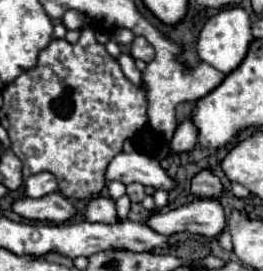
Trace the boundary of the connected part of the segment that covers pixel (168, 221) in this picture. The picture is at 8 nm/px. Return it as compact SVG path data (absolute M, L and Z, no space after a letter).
M196 198L192 204L170 210L166 214L154 212L146 224L164 236L192 232L216 238L228 228L228 216L224 214L224 206L218 198Z

